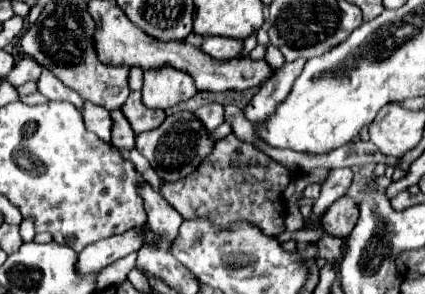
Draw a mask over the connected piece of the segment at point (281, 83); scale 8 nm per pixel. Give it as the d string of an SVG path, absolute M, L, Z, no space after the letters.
M303 58L293 62L283 62L283 66L277 68L271 74L271 78L261 84L259 92L245 106L245 116L249 122L253 124L263 122L265 116L269 116L271 110L275 110L277 104L287 98L287 92L291 92L291 84L303 70L303 64L305 64Z

